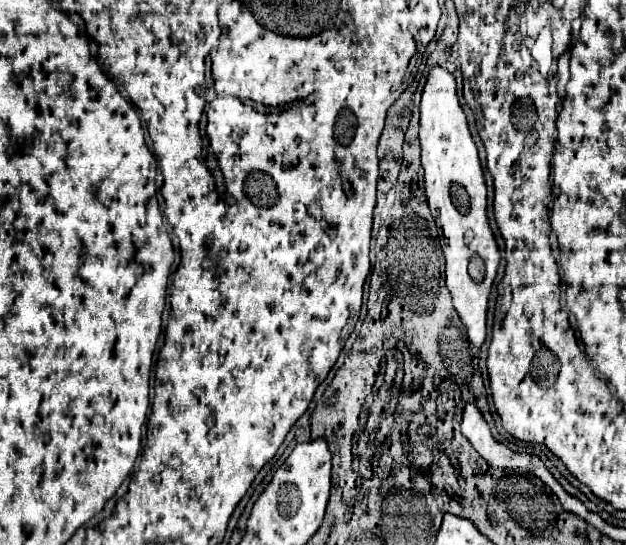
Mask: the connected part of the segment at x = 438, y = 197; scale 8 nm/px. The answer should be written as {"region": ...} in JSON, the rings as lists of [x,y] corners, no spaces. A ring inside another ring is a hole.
{"region":[[[434,67],[428,75],[426,87],[422,91],[422,107],[420,107],[420,145],[422,145],[422,167],[426,173],[426,195],[430,211],[442,231],[442,251],[446,257],[446,287],[452,295],[452,303],[460,321],[468,329],[468,339],[474,347],[482,347],[486,341],[486,313],[488,313],[488,297],[492,291],[492,283],[496,279],[496,271],[500,265],[500,251],[494,239],[494,233],[486,215],[486,183],[482,165],[478,159],[478,149],[472,141],[466,115],[458,103],[456,81],[452,73],[442,67]],[[460,185],[470,195],[470,213],[462,215],[450,199],[450,187]],[[480,255],[486,263],[486,279],[482,283],[474,283],[468,275],[468,261]]]}

